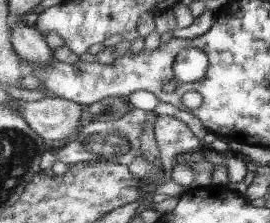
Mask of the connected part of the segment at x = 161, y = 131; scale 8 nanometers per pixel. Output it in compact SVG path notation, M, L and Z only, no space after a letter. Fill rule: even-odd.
M158 115L154 121L154 136L163 169L167 169L169 173L175 165L177 155L206 147L187 124L171 115Z

